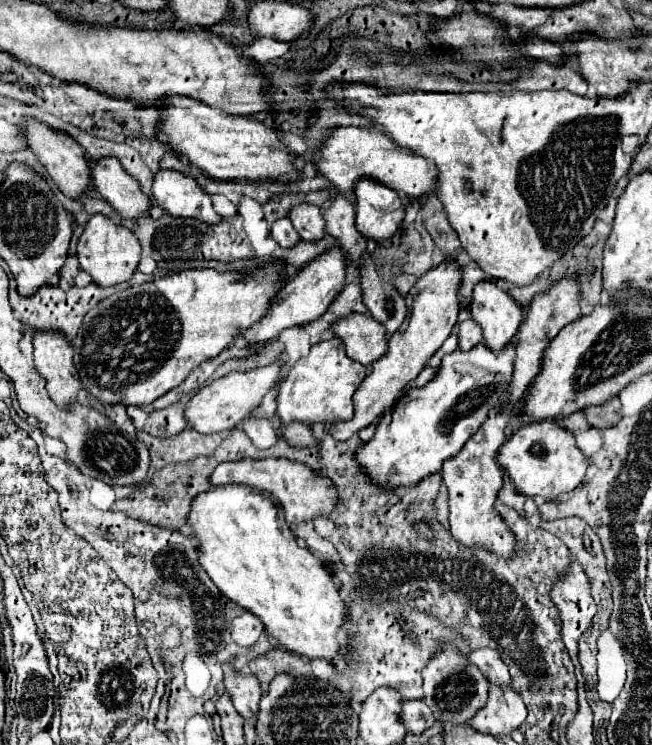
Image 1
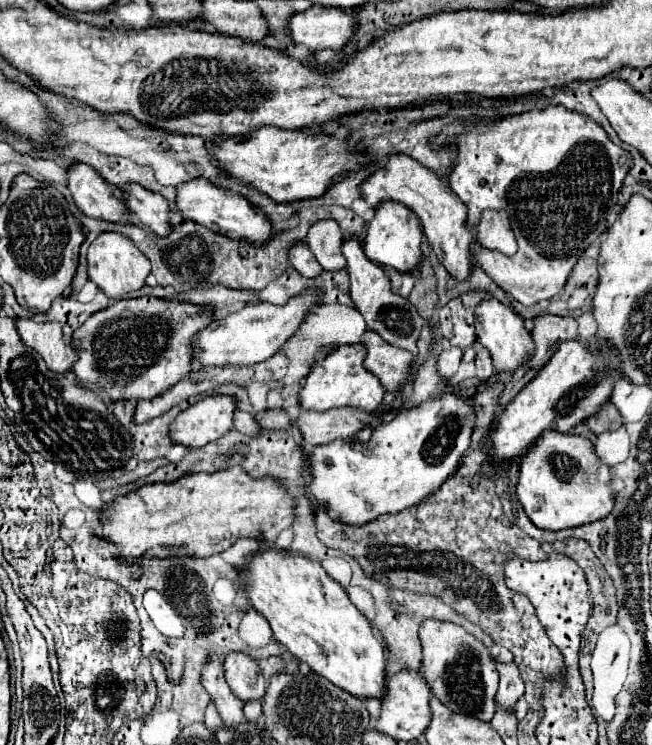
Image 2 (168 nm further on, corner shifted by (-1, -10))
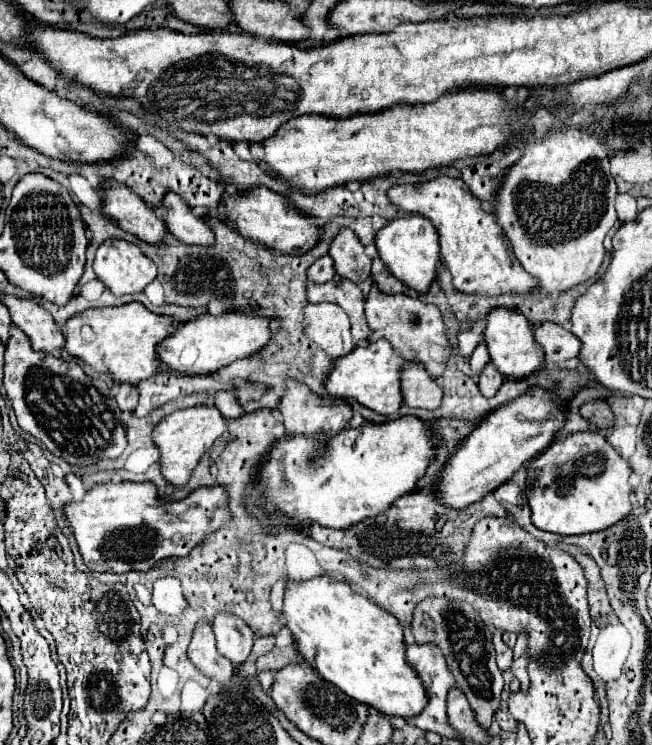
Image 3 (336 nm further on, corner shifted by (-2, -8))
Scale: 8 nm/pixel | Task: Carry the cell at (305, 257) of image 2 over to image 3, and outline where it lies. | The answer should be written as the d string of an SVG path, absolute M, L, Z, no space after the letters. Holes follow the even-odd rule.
M331 256L319 258L319 260L307 270L307 276L309 276L309 280L315 282L315 284L323 284L323 282L331 280L331 278L335 276L335 266L333 266Z

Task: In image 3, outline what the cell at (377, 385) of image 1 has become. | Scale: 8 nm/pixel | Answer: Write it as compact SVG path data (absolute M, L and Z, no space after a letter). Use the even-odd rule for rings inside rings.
M287 378L285 382L285 394L279 400L277 410L283 416L283 424L287 428L287 434L307 434L307 436L315 436L321 432L325 434L335 434L341 432L351 418L347 418L347 402L345 400L335 400L331 396L319 396L315 392L311 392L307 388L307 384L301 384L293 378Z

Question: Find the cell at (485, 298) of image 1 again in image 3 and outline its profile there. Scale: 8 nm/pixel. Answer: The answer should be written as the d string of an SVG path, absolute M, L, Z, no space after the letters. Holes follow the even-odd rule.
M497 308L491 310L491 314L487 316L487 326L485 326L485 342L489 348L489 356L491 362L495 364L495 368L505 376L505 378L515 378L515 380L523 380L527 376L531 376L533 372L537 372L543 364L545 352L543 348L535 342L533 336L533 328L527 322L527 318L519 312L507 310L507 308Z

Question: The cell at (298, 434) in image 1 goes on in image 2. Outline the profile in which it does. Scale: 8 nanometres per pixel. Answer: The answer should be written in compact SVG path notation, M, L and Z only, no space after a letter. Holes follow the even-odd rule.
M270 410L260 414L260 416L256 416L256 420L258 420L258 424L262 428L268 428L268 430L288 430L292 426L288 414L274 414Z

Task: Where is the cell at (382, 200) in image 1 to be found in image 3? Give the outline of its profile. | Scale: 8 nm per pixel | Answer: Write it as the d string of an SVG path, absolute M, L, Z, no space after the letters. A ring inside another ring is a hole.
M409 214L403 218L391 220L383 230L377 232L375 246L379 250L381 260L389 268L389 272L397 280L401 280L407 288L413 288L417 292L427 292L431 288L441 254L439 254L439 236L427 218L423 218L419 214L415 214L415 216Z

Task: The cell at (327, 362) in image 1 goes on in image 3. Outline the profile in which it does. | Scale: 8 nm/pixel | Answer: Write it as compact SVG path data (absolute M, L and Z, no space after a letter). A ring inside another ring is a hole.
M371 340L365 348L355 348L347 356L335 360L335 368L327 376L327 392L333 398L353 398L359 404L375 410L383 416L397 412L403 404L401 392L401 370L405 360L391 348L387 340Z

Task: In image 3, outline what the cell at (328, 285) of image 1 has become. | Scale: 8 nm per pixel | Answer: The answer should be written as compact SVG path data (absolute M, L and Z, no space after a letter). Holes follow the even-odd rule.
M225 312L221 316L197 316L191 322L181 324L171 336L167 336L161 344L157 344L155 352L157 358L171 370L199 376L199 374L211 374L223 366L229 366L231 362L239 358L247 358L255 354L267 340L271 338L269 318L257 316L257 314L239 314L239 312Z

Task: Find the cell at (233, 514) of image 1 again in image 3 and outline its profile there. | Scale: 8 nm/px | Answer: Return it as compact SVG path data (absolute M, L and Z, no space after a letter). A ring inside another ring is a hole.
M327 574L307 582L289 580L283 614L299 652L323 680L385 716L413 718L423 712L429 696L417 670L407 662L403 626L393 614Z

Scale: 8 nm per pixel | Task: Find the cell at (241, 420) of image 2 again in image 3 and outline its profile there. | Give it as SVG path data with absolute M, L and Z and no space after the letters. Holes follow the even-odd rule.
M217 392L209 400L215 408L219 408L223 418L237 418L237 416L243 414L243 408L239 406L237 398L231 392Z

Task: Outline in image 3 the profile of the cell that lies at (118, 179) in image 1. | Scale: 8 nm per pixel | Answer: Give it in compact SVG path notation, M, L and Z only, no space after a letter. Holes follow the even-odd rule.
M167 194L163 198L163 208L165 208L165 224L169 232L183 244L197 244L197 246L213 246L215 244L215 234L207 226L203 218L193 216L191 208L183 198L177 194Z

